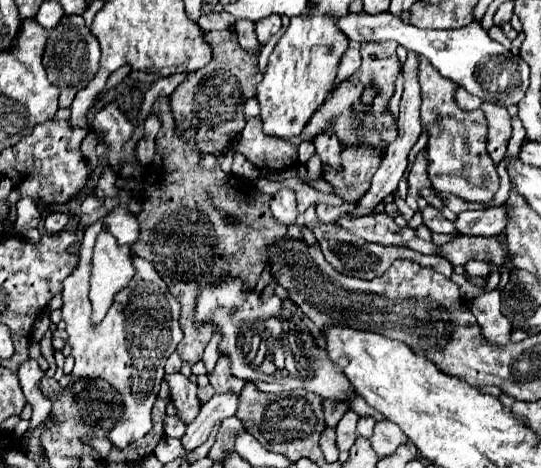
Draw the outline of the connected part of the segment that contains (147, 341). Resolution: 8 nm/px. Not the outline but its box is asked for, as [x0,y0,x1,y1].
[61,166,183,448]

